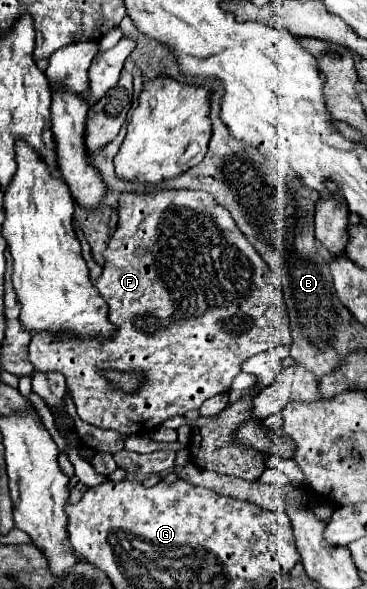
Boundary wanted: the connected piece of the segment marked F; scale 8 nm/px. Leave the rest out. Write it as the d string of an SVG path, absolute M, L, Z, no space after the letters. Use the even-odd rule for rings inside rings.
M182 189L182 191L158 191L154 195L130 195L124 193L120 197L120 219L118 225L114 229L114 235L110 239L110 245L104 253L104 269L102 275L96 279L96 289L100 291L100 295L104 297L104 301L110 307L108 317L112 319L112 323L118 327L116 335L112 341L84 341L84 343L76 343L76 341L56 341L52 339L52 335L32 335L30 341L30 361L36 367L36 371L42 373L62 373L66 377L66 385L68 385L68 393L76 405L78 417L90 425L96 425L100 429L114 429L118 433L128 435L128 431L148 431L154 429L158 425L162 425L166 419L174 417L174 415L184 415L192 409L200 409L200 405L216 395L228 393L232 391L232 381L234 377L242 371L242 363L246 359L250 359L256 353L268 351L276 345L290 345L290 321L288 321L288 311L286 311L286 303L282 297L282 291L276 289L270 281L270 269L264 263L264 259L258 255L258 251L248 243L248 239L244 237L244 233L236 227L234 219L230 217L230 213L218 205L212 195L204 193L204 191L190 191L190 189ZM112 369L118 371L132 371L142 375L142 385L138 387L136 393L124 393L122 389L118 389L116 385L112 385L112 381L104 375Z

